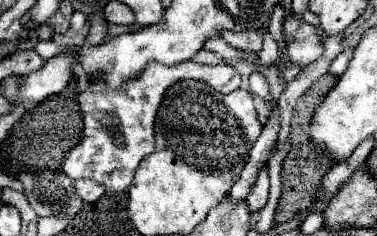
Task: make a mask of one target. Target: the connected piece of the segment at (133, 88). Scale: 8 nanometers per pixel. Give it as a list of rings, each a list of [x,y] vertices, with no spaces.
[[[184,61],[180,65],[156,65],[148,63],[148,69],[136,77],[136,81],[128,81],[124,89],[108,89],[100,77],[90,81],[90,87],[80,93],[78,103],[82,111],[82,141],[70,147],[64,161],[60,163],[60,155],[54,155],[52,169],[60,169],[70,179],[94,179],[106,187],[110,193],[126,191],[134,179],[134,171],[140,161],[154,151],[154,119],[164,99],[166,91],[182,79],[200,79],[206,85],[214,87],[220,93],[232,93],[240,87],[240,73],[230,65],[200,65],[194,61]]]

